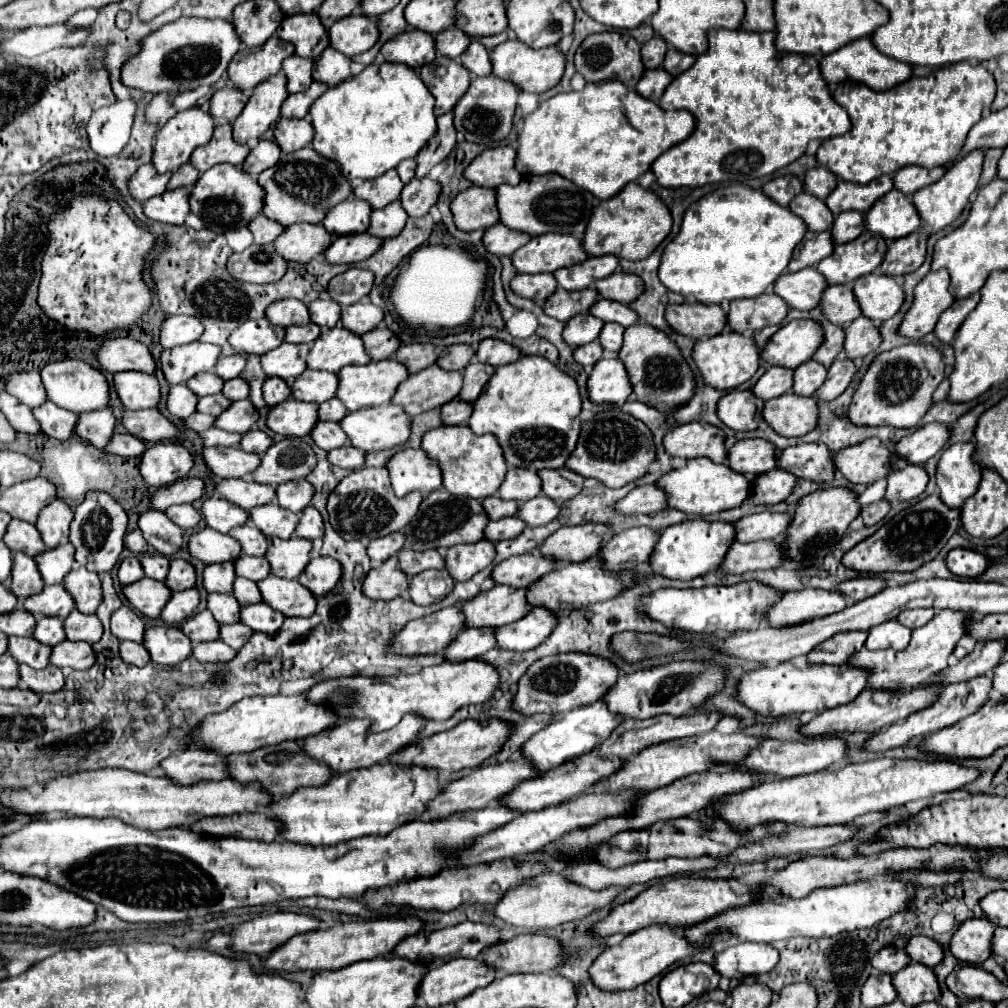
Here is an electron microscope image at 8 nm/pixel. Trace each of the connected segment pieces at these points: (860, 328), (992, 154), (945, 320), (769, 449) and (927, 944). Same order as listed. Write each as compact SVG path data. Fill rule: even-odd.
M864 316L856 318L844 332L844 354L850 360L864 358L866 354L874 352L882 342L878 326Z
M990 148L990 150L986 150L986 154L984 154L984 172L982 172L984 180L996 178L996 166L998 166L998 160L1000 160L1002 152L1004 152L1004 148Z
M972 294L970 298L966 300L956 300L938 320L936 328L934 328L934 334L936 338L942 342L942 344L952 344L954 336L956 336L956 330L960 328L960 324L964 322L964 318L976 308L978 304L978 294Z
M740 440L728 448L728 466L744 476L760 476L776 468L776 450L766 440Z
M912 936L906 944L906 954L912 962L920 962L928 968L934 968L942 962L942 946L928 936Z

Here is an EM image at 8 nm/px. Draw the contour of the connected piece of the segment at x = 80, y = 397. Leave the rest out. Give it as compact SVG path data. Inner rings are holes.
M62 360L62 362L50 362L46 364L42 370L42 384L46 388L46 396L50 402L54 402L60 408L66 408L70 412L90 412L90 410L98 410L98 408L106 408L108 404L108 380L104 378L104 374L92 366L88 366L86 362L80 360Z

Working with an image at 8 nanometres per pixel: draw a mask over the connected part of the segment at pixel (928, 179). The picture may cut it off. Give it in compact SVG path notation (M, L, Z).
M908 166L894 174L894 188L904 192L906 196L912 196L916 190L920 190L928 184L934 184L940 176L944 176L944 172L946 172L946 168L926 170L920 166Z

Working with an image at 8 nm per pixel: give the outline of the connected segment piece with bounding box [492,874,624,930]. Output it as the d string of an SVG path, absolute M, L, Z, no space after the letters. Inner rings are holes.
M540 874L540 876L536 876L536 880L528 880L528 884L508 888L508 894L504 894L500 898L500 902L496 902L496 906L492 906L492 914L512 926L544 930L544 928L554 928L558 924L588 916L596 908L610 904L622 890L624 888L606 888L602 892L594 892L584 886L568 882L560 874Z

